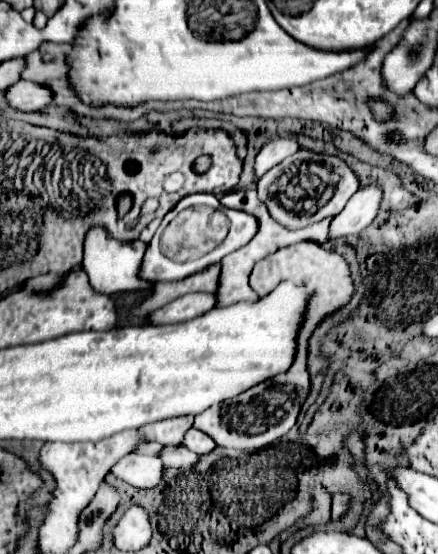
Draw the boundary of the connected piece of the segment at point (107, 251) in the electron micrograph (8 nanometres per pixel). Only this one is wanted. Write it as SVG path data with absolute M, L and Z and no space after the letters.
M92 225L84 239L84 263L82 263L84 271L90 277L92 287L96 287L96 291L106 295L124 293L124 291L152 291L154 283L140 277L140 267L144 261L146 247L148 245L140 239L118 241L112 235L108 235L108 229L104 225Z

